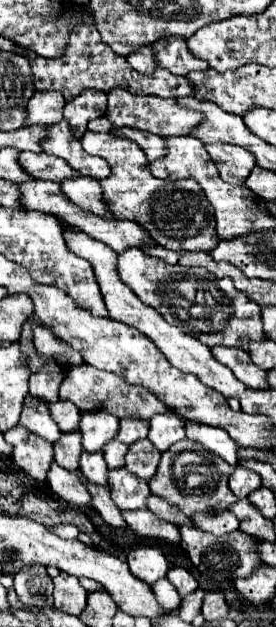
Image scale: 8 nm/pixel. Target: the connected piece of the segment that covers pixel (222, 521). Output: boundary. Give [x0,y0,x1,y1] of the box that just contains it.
[194,511,238,535]

